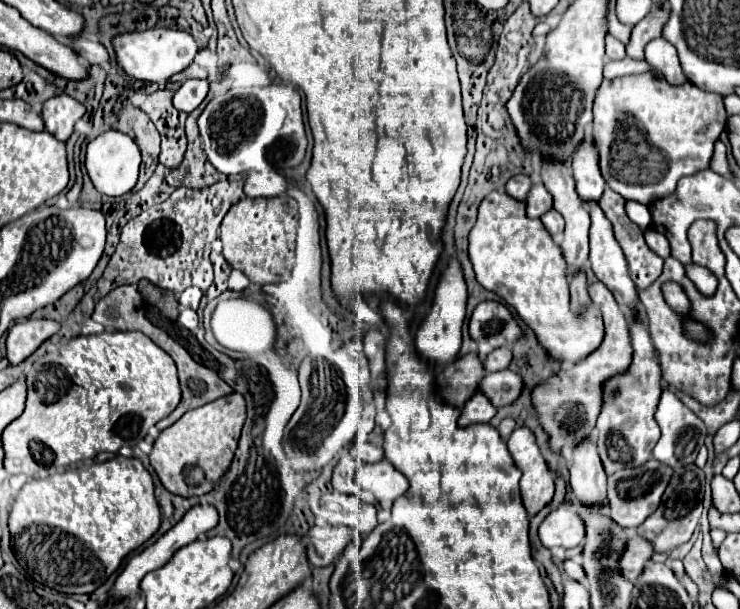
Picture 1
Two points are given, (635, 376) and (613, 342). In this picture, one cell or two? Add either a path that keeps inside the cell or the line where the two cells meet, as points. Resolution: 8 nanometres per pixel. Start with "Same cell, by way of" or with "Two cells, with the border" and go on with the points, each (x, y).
Two cells, with the border (596, 439), (595, 424), (599, 410), (602, 408), (603, 382), (611, 376), (626, 373), (631, 363), (630, 330), (627, 328), (624, 309)

